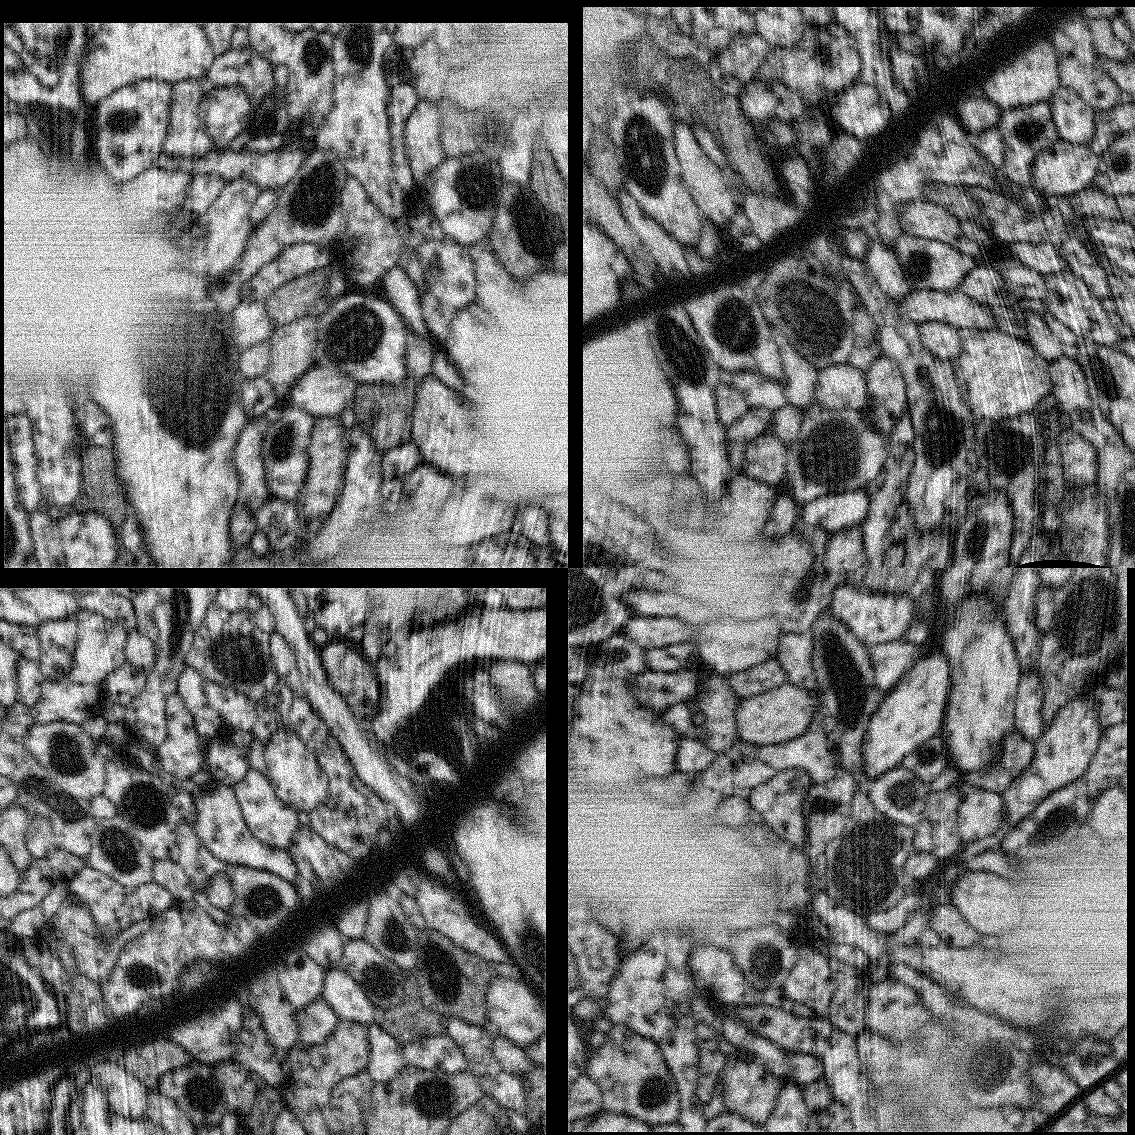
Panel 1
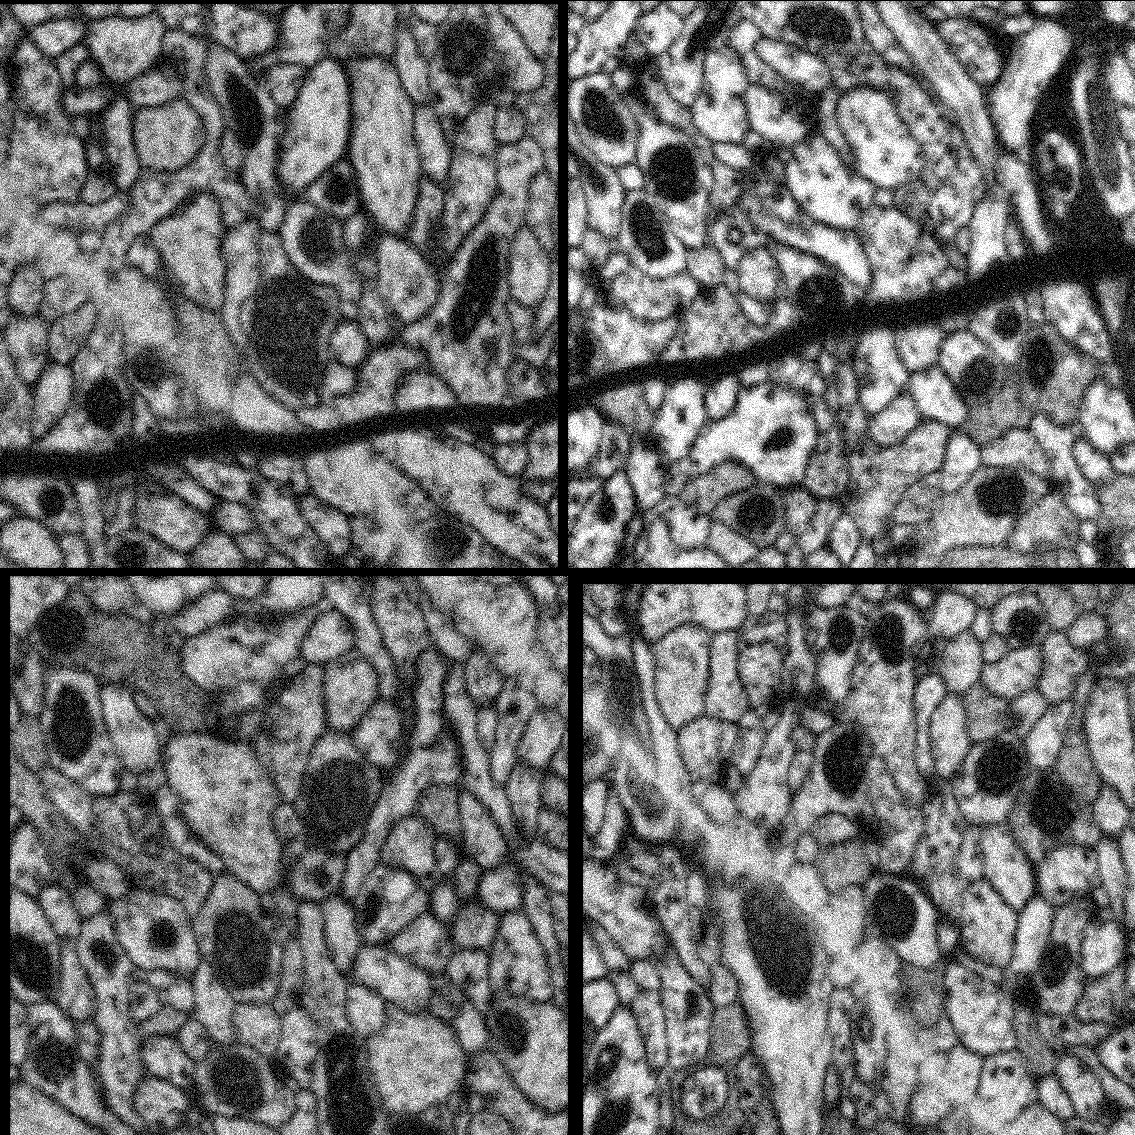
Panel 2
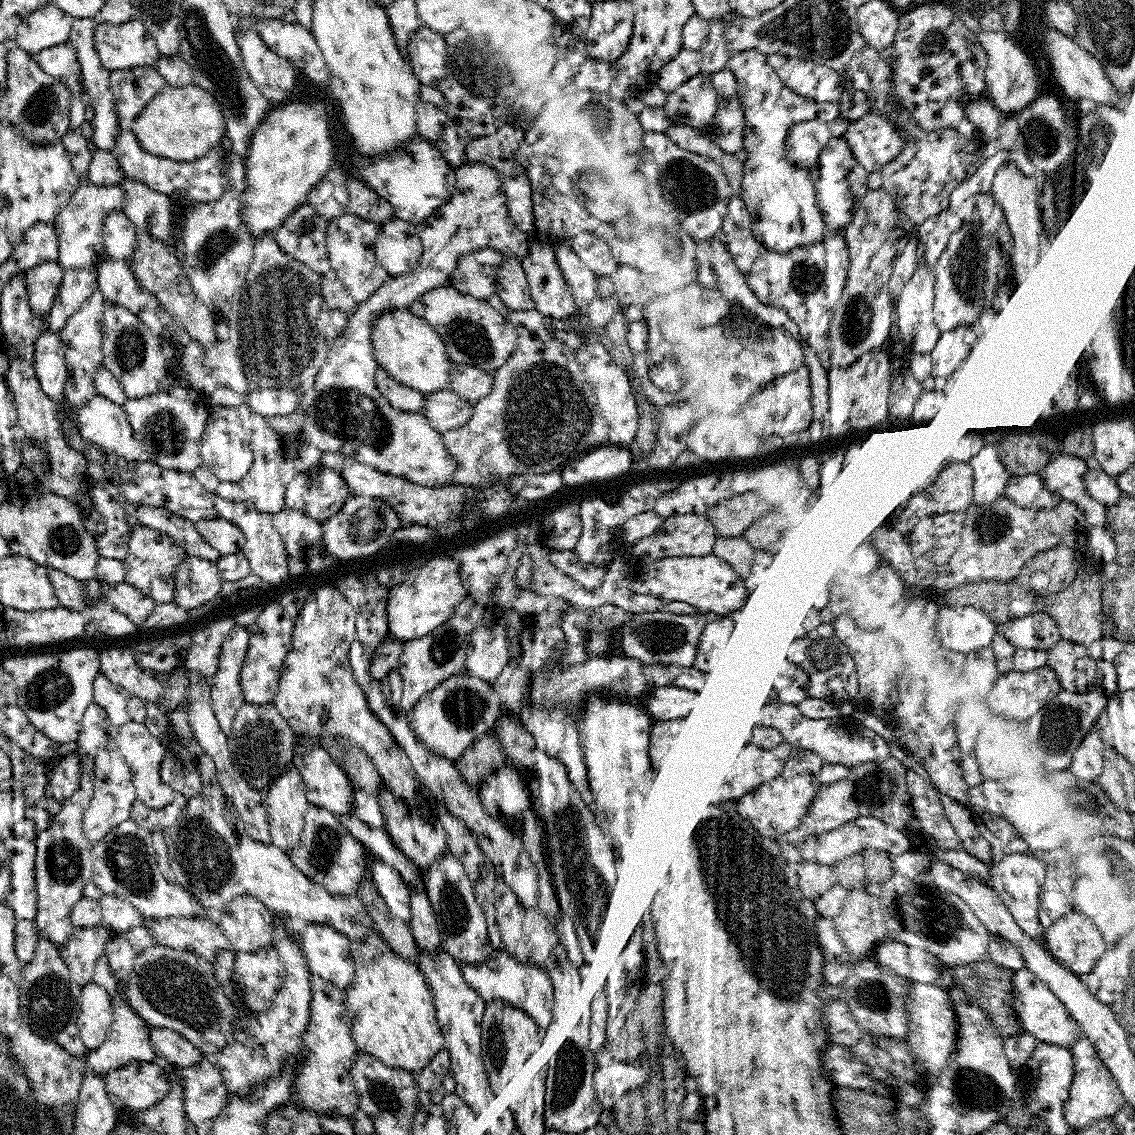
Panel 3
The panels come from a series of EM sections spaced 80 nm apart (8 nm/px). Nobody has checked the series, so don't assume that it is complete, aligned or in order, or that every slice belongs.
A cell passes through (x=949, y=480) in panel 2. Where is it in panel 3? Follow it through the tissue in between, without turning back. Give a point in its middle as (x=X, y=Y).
(x=991, y=481)

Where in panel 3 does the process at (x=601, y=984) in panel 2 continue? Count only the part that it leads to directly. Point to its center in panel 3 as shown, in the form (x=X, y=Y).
(x=533, y=990)

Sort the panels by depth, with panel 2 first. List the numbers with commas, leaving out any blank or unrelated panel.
2, 1, 3

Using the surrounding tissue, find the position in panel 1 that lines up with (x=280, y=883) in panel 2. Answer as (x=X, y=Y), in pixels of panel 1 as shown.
(x=816, y=252)

